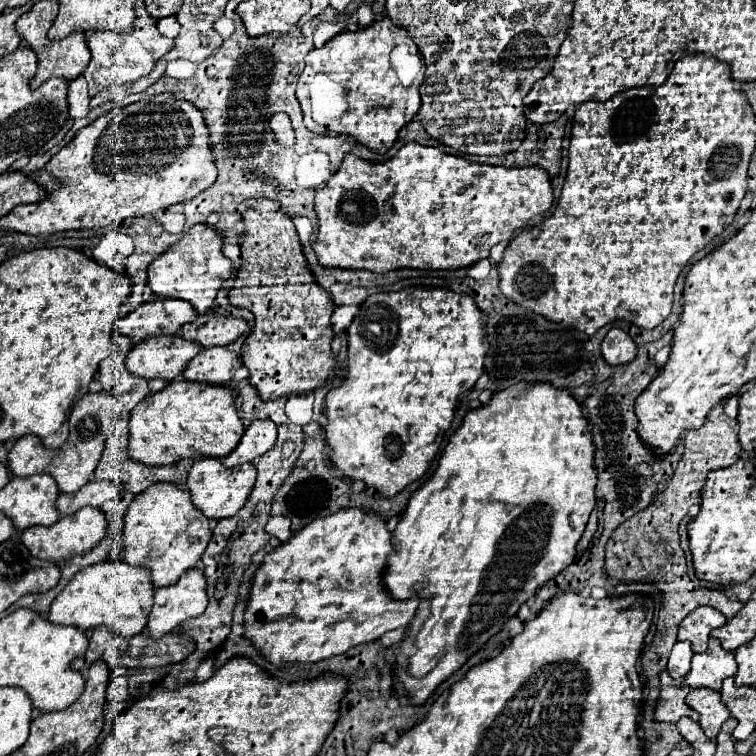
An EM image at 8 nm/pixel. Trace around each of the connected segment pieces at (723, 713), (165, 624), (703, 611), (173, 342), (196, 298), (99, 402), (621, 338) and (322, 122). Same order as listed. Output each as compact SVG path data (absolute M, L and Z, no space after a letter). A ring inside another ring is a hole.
M694 689L686 695L686 703L698 711L700 715L700 727L706 733L706 737L716 739L720 725L730 719L728 707L722 703L720 693L714 689Z
M198 569L184 573L184 577L168 589L158 589L154 607L148 617L148 633L154 639L172 633L182 621L204 613L208 597L204 593L204 575Z
M698 607L682 619L678 627L678 639L690 641L694 653L704 653L710 631L716 627L722 627L724 623L726 623L726 617L714 607Z
M150 337L136 345L126 357L126 369L142 379L174 381L200 353L198 345L182 337Z
M194 225L190 229L190 233L182 237L182 241L178 241L174 247L170 247L166 253L156 257L148 265L148 287L160 299L182 299L182 301L192 303L192 307L198 313L206 313L212 309L218 289L224 285L224 281L230 279L230 275L232 275L232 261L228 261L222 255L222 235L216 229L212 229L210 225Z
M104 391L86 393L72 409L70 437L66 439L66 443L62 447L44 449L40 445L40 441L36 441L36 437L22 437L16 441L16 445L8 453L8 469L16 477L28 477L28 475L36 475L36 473L52 475L58 483L60 493L76 493L90 481L90 475L102 457L106 439L112 435L114 419L118 415L120 415L120 403L112 397L108 397L108 393L104 393Z
M610 329L602 343L602 357L608 365L626 365L636 357L638 345L622 329Z
M386 17L356 33L344 31L324 47L312 49L306 55L306 67L296 85L306 129L316 135L328 135L330 131L338 135L346 133L360 145L386 153L394 145L398 131L412 121L422 105L418 93L420 83L416 81L404 87L390 63L390 51L394 49L392 57L400 57L408 53L406 45L414 45L412 51L419 53L408 31L392 25Z

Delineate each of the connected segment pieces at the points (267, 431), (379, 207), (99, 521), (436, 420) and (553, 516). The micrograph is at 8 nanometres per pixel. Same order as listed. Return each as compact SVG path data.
M254 421L240 439L238 447L222 459L224 467L238 467L242 463L252 463L268 449L276 445L276 425L272 421Z
M406 143L386 163L368 163L350 153L346 155L338 173L326 183L324 189L316 193L314 211L318 215L318 237L312 249L322 267L336 267L336 269L366 269L374 273L388 273L394 269L462 269L462 267L474 265L480 259L488 259L490 249L494 245L498 245L500 241L510 241L516 229L524 229L534 215L546 213L552 207L552 199L554 197L552 197L550 179L548 179L548 173L544 173L544 169L504 169L504 167L492 167L492 165L478 165L478 163L466 161L464 157L442 153L436 147L422 147L416 143Z
M84 507L80 511L76 511L72 517L60 517L58 523L54 523L52 527L32 527L26 529L20 539L22 543L28 547L28 551L44 561L52 561L52 563L62 563L74 555L82 555L90 549L94 549L102 537L106 535L108 525L106 525L106 517L100 509L92 509L92 507Z
M404 289L398 293L374 293L374 295L370 295L360 305L360 313L356 315L356 321L352 321L352 325L348 329L348 371L346 371L346 377L338 387L328 391L326 403L324 403L324 415L328 419L324 433L326 433L326 443L332 449L332 453L330 453L332 465L338 467L344 473L344 477L348 477L352 481L362 481L366 489L374 489L376 493L380 493L388 499L392 499L406 485L410 485L412 481L422 477L430 469L430 463L440 449L440 441L442 441L444 433L448 431L448 427L452 425L458 397L468 393L484 371L484 357L488 351L484 327L486 327L486 315L476 307L476 303L470 295L458 295L458 293L448 291L448 289Z
M518 383L512 389L504 389L492 395L490 403L486 407L478 407L474 411L468 411L460 429L450 437L436 473L430 477L428 483L424 483L408 503L408 509L400 517L394 533L392 533L392 543L394 543L394 555L388 557L382 585L388 589L388 593L398 599L406 601L410 597L418 597L420 605L416 609L416 617L408 623L408 633L404 639L396 645L392 645L394 661L392 667L395 668L398 662L403 668L398 671L398 683L404 687L404 691L410 695L412 705L424 705L426 699L436 691L440 683L444 683L450 675L454 675L478 649L482 649L496 633L502 631L504 623L510 617L516 617L518 609L522 603L526 603L538 587L544 585L544 581L554 579L560 571L564 571L576 557L576 545L584 533L586 521L590 517L590 511L594 509L596 501L596 469L594 469L594 445L592 445L592 433L588 431L586 417L576 403L576 399L562 389L552 389L550 385L526 385Z

